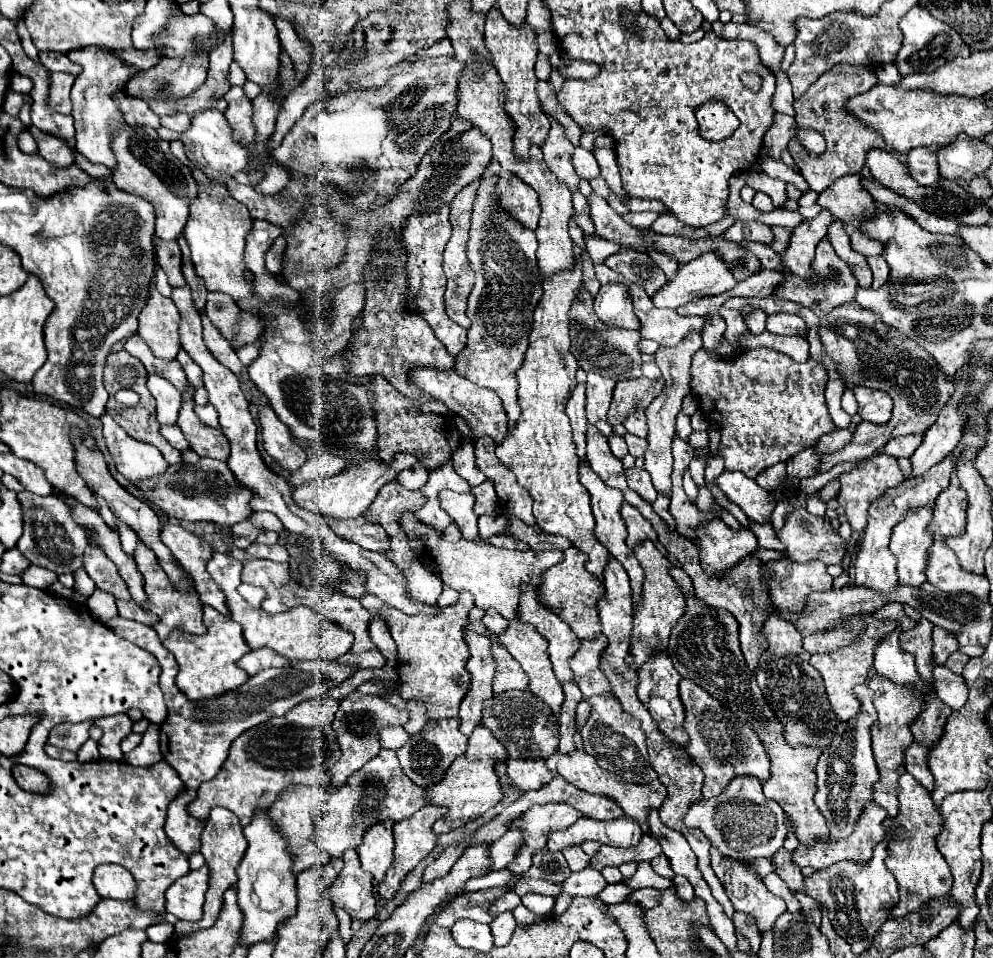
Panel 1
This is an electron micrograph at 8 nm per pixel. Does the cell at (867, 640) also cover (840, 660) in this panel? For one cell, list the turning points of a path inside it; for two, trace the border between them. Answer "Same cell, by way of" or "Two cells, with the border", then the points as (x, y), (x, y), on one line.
Same cell, by way of (854, 653)

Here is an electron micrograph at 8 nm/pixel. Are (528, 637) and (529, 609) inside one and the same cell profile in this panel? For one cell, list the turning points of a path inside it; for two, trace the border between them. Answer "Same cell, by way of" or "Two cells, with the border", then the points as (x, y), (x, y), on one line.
Two cells, with the border (518, 619), (522, 622), (532, 624), (532, 626), (534, 626), (534, 628), (536, 628), (536, 630), (541, 635)

